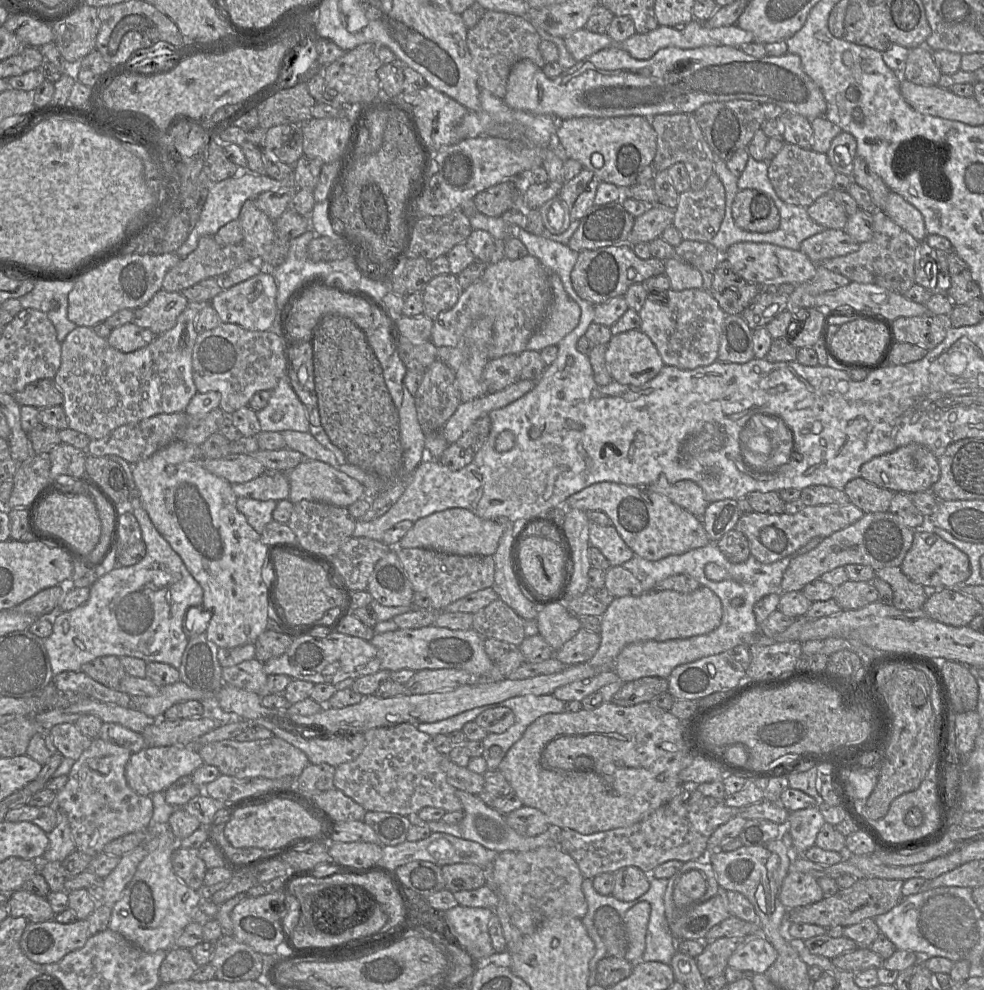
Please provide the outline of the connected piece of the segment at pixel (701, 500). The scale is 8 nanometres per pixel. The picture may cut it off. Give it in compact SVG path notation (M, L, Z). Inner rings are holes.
M661 476L655 483L647 486L647 489L666 496L673 503L700 519L709 504L702 488L692 480L670 483L664 476Z

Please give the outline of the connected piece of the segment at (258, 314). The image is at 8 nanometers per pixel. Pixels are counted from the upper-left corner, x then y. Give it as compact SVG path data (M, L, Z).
M270 270L240 282L216 295L210 305L223 323L234 323L250 331L266 331L277 327L277 284Z

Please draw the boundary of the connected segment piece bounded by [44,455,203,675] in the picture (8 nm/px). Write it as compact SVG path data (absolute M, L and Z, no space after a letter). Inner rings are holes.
M115 455L103 457L120 464L127 475L131 489L128 499L130 511L139 523L146 554L133 566L117 566L99 577L90 587L90 597L85 604L71 611L58 612L52 617L53 631L44 639L52 671L54 675L64 671L80 672L85 664L104 656L134 657L146 663L160 662L178 669L189 639L183 627L184 616L190 607L202 605L203 590L187 570L180 556L157 531L149 515L143 509L132 477L133 464Z

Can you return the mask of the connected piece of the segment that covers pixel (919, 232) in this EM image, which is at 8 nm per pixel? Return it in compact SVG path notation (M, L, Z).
M890 191L885 214L899 227L912 235L919 242L924 242L928 233L922 214L901 195Z

